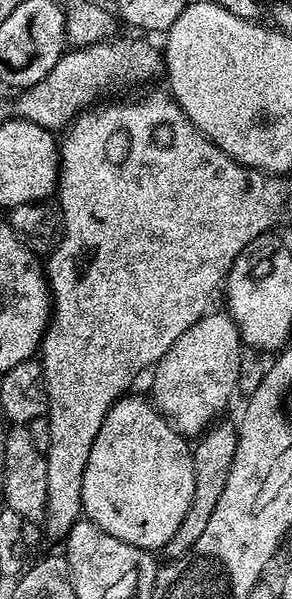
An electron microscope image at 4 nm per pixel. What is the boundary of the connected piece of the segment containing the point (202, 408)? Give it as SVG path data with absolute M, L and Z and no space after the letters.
M209 311L155 365L154 373L156 377L152 380L152 393L150 399L160 415L164 416L172 424L172 427L185 438L196 438L208 431L213 424L217 423L220 411L228 404L228 399L232 396L232 391L236 388L236 383L240 380L240 348L242 341L240 338L240 327L232 321L232 317L227 311Z

